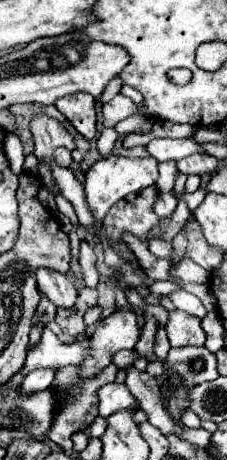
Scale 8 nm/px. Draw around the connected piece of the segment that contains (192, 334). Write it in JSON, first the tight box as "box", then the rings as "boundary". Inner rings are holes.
{"box":[166,310,206,348],"boundary":[[[182,310],[170,312],[166,332],[168,332],[168,340],[170,340],[172,348],[198,346],[198,344],[204,344],[204,340],[206,340],[204,330],[200,328],[200,320]]]}

